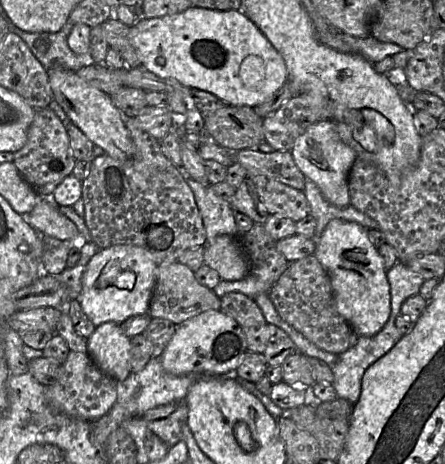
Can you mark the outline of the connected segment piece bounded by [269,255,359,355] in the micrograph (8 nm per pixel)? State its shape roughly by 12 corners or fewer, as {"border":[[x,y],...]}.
{"border":[[314,255],[289,262],[269,297],[280,317],[339,355],[359,336]]}

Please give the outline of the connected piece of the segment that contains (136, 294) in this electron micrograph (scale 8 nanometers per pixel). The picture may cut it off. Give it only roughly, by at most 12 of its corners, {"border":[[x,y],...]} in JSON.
{"border":[[138,246],[99,249],[77,299],[95,327],[149,314],[158,267]]}

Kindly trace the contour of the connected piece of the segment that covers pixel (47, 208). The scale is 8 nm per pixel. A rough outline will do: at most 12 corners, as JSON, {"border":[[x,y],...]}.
{"border":[[54,195],[41,196],[23,220],[39,234],[78,237],[76,225],[58,209]]}

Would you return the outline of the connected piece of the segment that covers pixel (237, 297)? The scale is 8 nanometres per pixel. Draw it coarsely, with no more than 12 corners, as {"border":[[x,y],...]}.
{"border":[[239,292],[220,298],[220,311],[241,327],[250,352],[264,353],[267,322]]}

